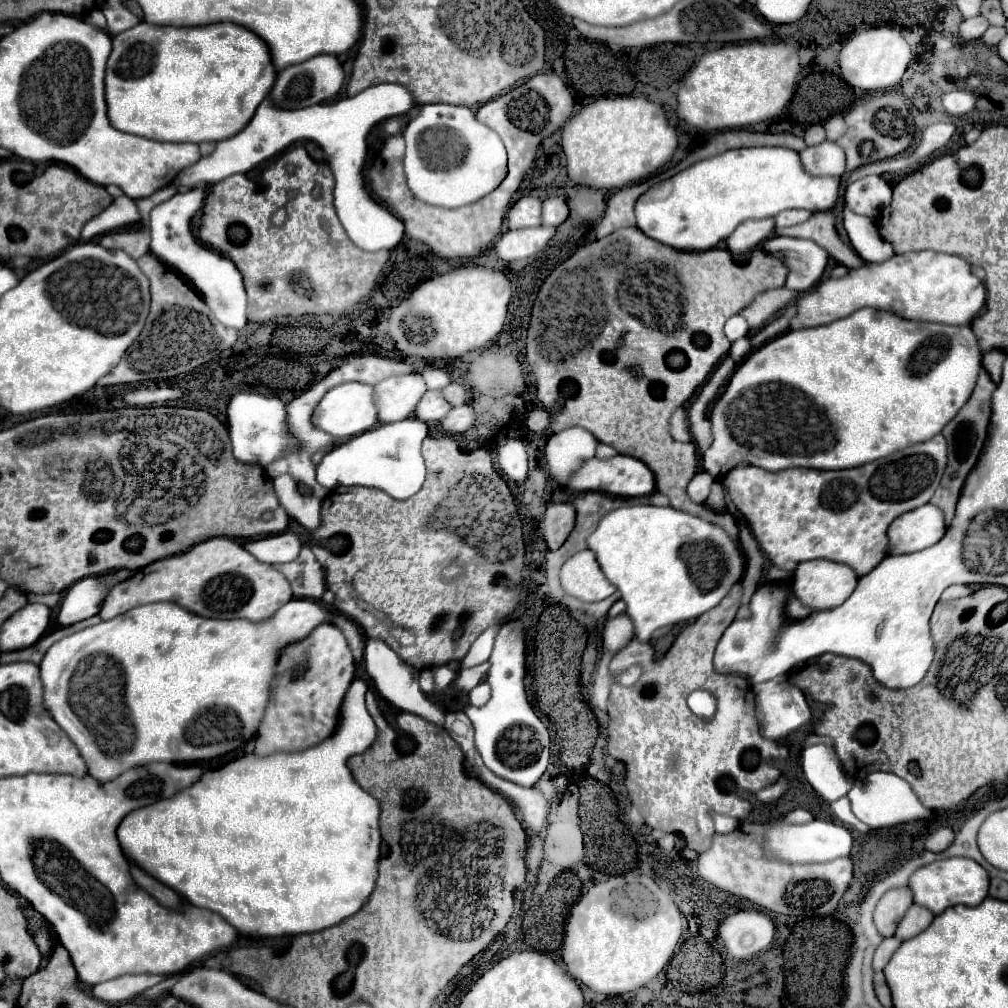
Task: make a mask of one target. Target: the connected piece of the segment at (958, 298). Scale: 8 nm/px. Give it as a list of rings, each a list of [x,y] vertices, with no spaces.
[[[919,251],[895,255],[883,263],[867,263],[859,269],[851,269],[841,279],[829,277],[817,283],[797,301],[797,315],[791,319],[789,329],[827,325],[863,307],[893,311],[893,315],[911,321],[969,325],[983,305],[985,287],[961,257],[937,251]]]

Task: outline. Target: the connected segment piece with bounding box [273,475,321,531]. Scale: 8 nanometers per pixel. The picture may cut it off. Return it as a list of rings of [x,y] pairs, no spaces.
[[[281,475],[273,479],[275,493],[279,503],[285,507],[287,515],[297,519],[307,531],[319,527],[319,513],[321,513],[321,499],[315,495],[301,495],[297,491],[297,483],[289,479],[289,475]]]

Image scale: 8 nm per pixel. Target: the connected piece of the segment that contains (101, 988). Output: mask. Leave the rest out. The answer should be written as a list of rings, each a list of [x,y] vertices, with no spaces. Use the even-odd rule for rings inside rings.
[[[125,975],[125,977],[117,977],[113,981],[105,981],[105,983],[95,985],[91,989],[91,995],[95,999],[107,1001],[107,1003],[131,1001],[135,995],[157,985],[159,981],[163,981],[163,977],[159,977],[159,975],[129,975],[129,977]]]

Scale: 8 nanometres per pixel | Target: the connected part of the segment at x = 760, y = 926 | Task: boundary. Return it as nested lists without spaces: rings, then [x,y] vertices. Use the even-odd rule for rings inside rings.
[[[759,911],[733,913],[719,925],[719,937],[723,939],[727,953],[739,961],[751,961],[757,953],[767,951],[773,933],[773,921]]]

